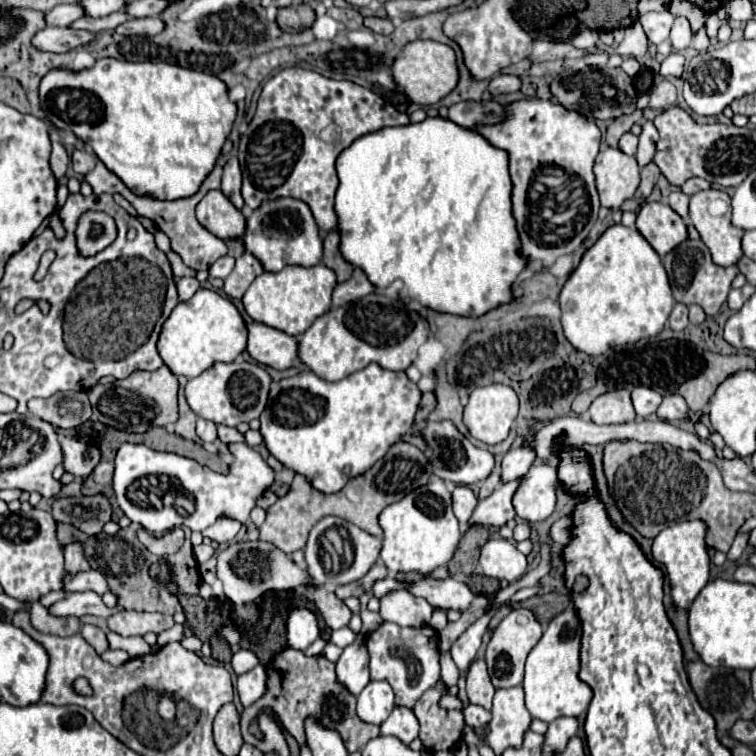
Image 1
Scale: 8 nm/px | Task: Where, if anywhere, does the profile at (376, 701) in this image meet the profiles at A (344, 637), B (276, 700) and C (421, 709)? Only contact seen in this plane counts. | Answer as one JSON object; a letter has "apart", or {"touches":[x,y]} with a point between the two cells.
{"A":"apart","B":{"touches":[362,719]},"C":"apart"}

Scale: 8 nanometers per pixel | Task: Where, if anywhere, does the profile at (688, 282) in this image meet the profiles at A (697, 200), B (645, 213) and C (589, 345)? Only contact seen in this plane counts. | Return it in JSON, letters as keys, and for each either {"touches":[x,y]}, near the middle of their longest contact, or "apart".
{"A":{"touches":[711,256]},"B":{"touches":[673,248]},"C":{"touches":[668,279]}}

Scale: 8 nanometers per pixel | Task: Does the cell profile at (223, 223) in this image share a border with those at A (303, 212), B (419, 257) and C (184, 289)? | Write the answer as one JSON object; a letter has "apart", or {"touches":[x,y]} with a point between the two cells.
{"A":{"touches":[245,225]},"B":"apart","C":"apart"}

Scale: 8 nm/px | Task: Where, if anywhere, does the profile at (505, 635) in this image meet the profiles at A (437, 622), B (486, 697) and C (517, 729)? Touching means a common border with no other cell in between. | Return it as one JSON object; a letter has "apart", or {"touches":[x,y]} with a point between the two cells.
{"A":"apart","B":{"touches":[488,673]},"C":{"touches":[509,687]}}

